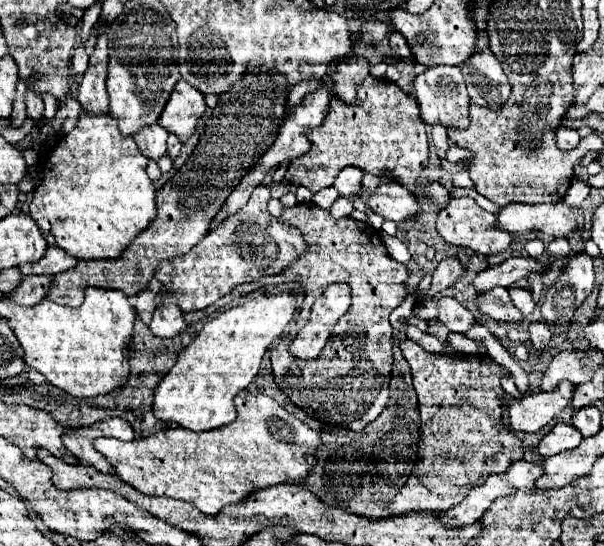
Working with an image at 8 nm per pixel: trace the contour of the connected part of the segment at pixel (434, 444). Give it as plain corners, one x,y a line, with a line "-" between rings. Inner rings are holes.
401,340
399,348
411,366
413,386
419,398
421,436
419,436
417,460
413,464
409,480
397,492
397,496
385,504
387,516
399,514
399,512
451,508
459,502
459,500
451,500
461,494
459,490
483,484
487,476
505,472
509,464
523,458
523,442
517,436
513,436
513,432
509,432
509,428
505,428
501,420
503,388
499,378
503,374
503,368
493,358
489,358
487,354
433,354
433,352
427,352
415,340

